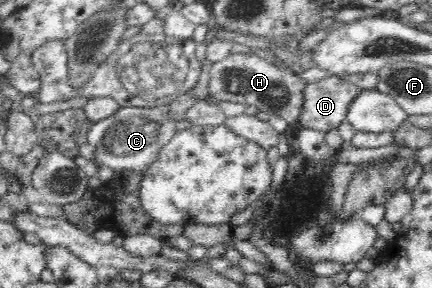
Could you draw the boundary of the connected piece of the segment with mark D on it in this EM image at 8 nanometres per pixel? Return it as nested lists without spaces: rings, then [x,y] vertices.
[[[336,74],[304,88],[304,106],[294,128],[321,131],[337,129],[347,120],[350,104],[362,94],[355,84],[342,80]]]

